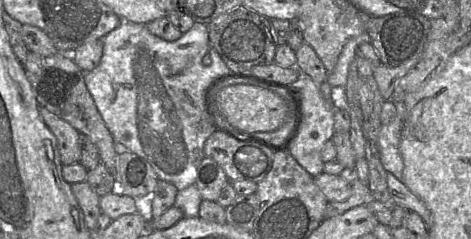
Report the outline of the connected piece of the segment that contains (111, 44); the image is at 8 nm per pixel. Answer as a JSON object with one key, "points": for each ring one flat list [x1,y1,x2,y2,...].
{"points":[[122,20,102,41,99,65,83,77,97,110,117,143,117,155,120,150,128,150,147,160,158,180,170,182,177,188,174,206,181,209,185,217,199,217,203,199,195,181,205,157,205,142,214,132,204,106,204,91,213,79,231,71,217,55,214,55,213,64,203,64,203,57,211,48,207,24,194,23,178,40,169,42,152,34,146,24]]}

